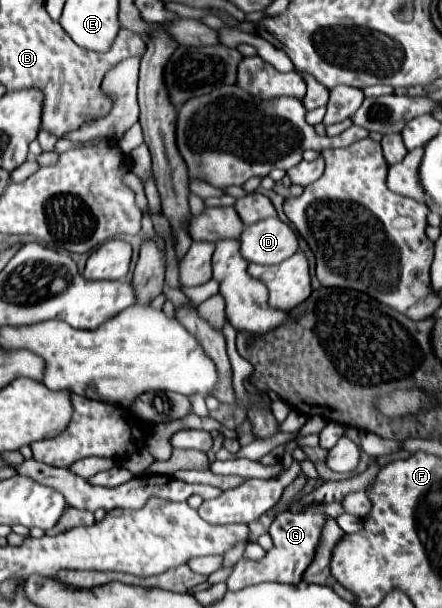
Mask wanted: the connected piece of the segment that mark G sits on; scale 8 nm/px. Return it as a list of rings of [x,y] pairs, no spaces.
[[[332,502],[332,504],[318,504],[318,506],[312,506],[308,508],[306,512],[302,514],[292,514],[292,512],[280,512],[272,526],[270,526],[270,536],[274,540],[274,548],[268,550],[268,554],[258,560],[258,562],[252,562],[252,560],[246,560],[242,558],[236,566],[234,566],[234,572],[232,576],[226,580],[228,584],[228,590],[242,590],[246,586],[252,586],[252,584],[262,584],[262,582],[284,582],[284,584],[298,584],[302,580],[302,574],[304,570],[310,566],[312,558],[314,558],[314,548],[318,544],[318,538],[320,538],[320,532],[322,532],[322,526],[324,526],[324,520],[326,516],[332,516],[332,518],[338,518],[342,514],[342,504],[340,502]]]

